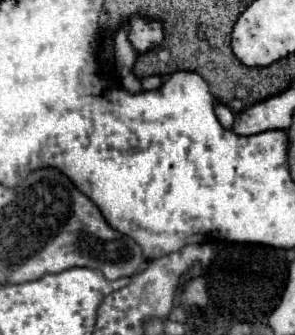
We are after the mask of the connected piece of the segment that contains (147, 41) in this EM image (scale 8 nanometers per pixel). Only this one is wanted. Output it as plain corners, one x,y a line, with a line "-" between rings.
134,16
129,21
129,41
137,53
145,53
163,41
163,24
160,21
146,21

